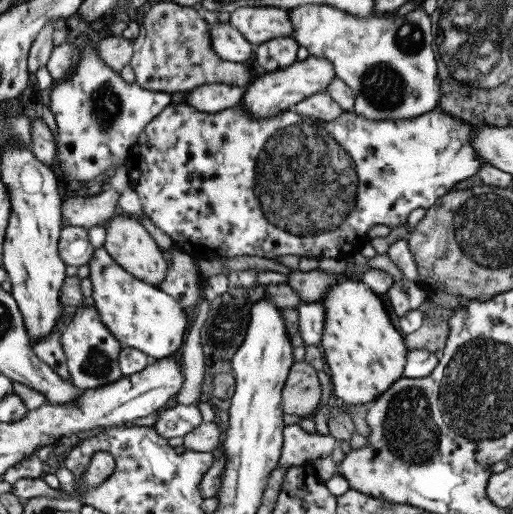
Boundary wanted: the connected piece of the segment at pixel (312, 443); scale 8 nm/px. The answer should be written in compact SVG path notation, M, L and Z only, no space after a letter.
M299 423L285 425L283 440L281 456L275 469L284 464L291 467L309 464L319 457L331 455L332 450L338 445L331 433L307 433L301 429Z

